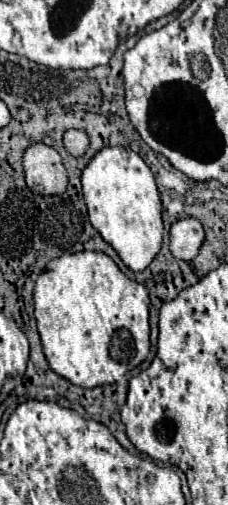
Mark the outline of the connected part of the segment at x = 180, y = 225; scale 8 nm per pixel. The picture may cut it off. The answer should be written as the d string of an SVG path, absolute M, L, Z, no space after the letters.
M196 218L176 220L170 228L170 252L178 260L192 260L204 242L204 228Z

